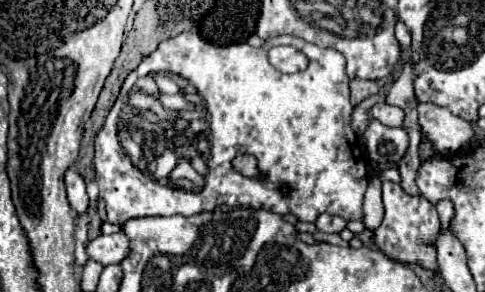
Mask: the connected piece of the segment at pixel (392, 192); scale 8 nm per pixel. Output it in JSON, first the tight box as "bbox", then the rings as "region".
{"bbox":[374,180,440,270],"region":[[[382,180],[382,182],[384,182],[382,190],[384,190],[386,216],[382,224],[374,230],[376,246],[392,260],[400,260],[406,264],[420,264],[424,268],[436,270],[436,248],[432,246],[436,234],[440,232],[440,218],[436,206],[430,204],[428,200],[406,194],[398,184],[390,180]]]}

